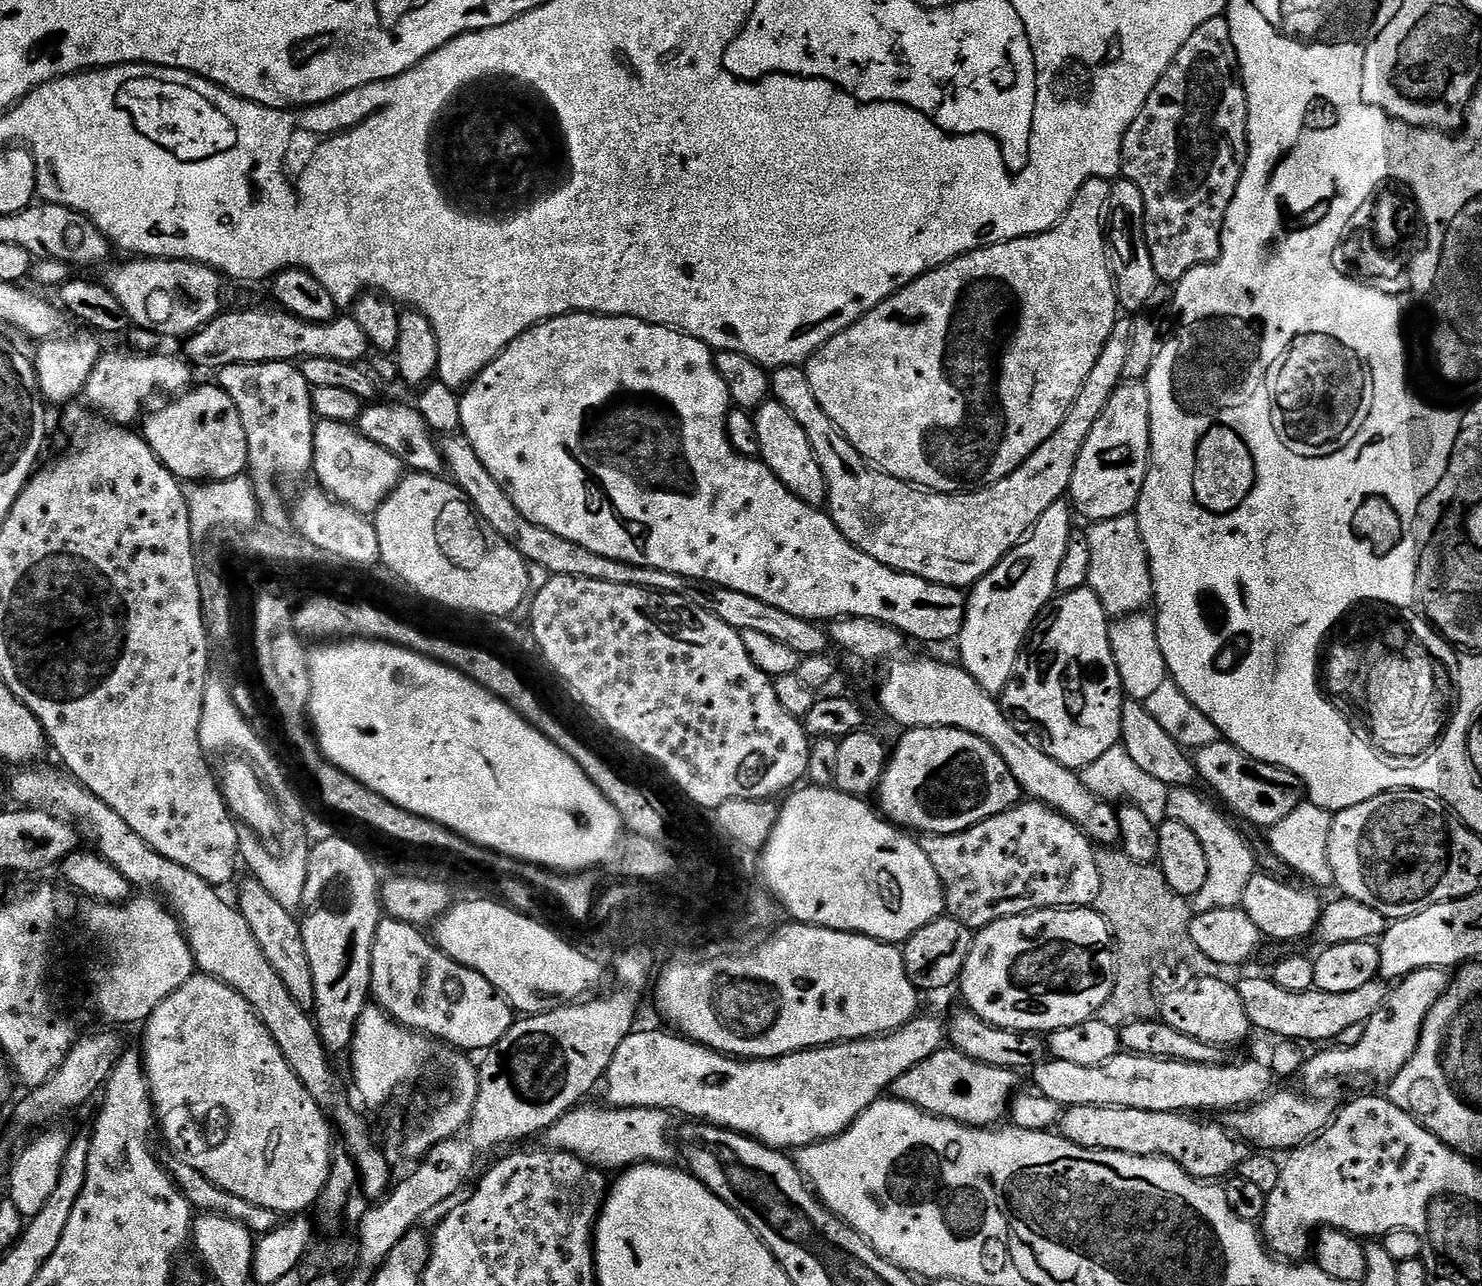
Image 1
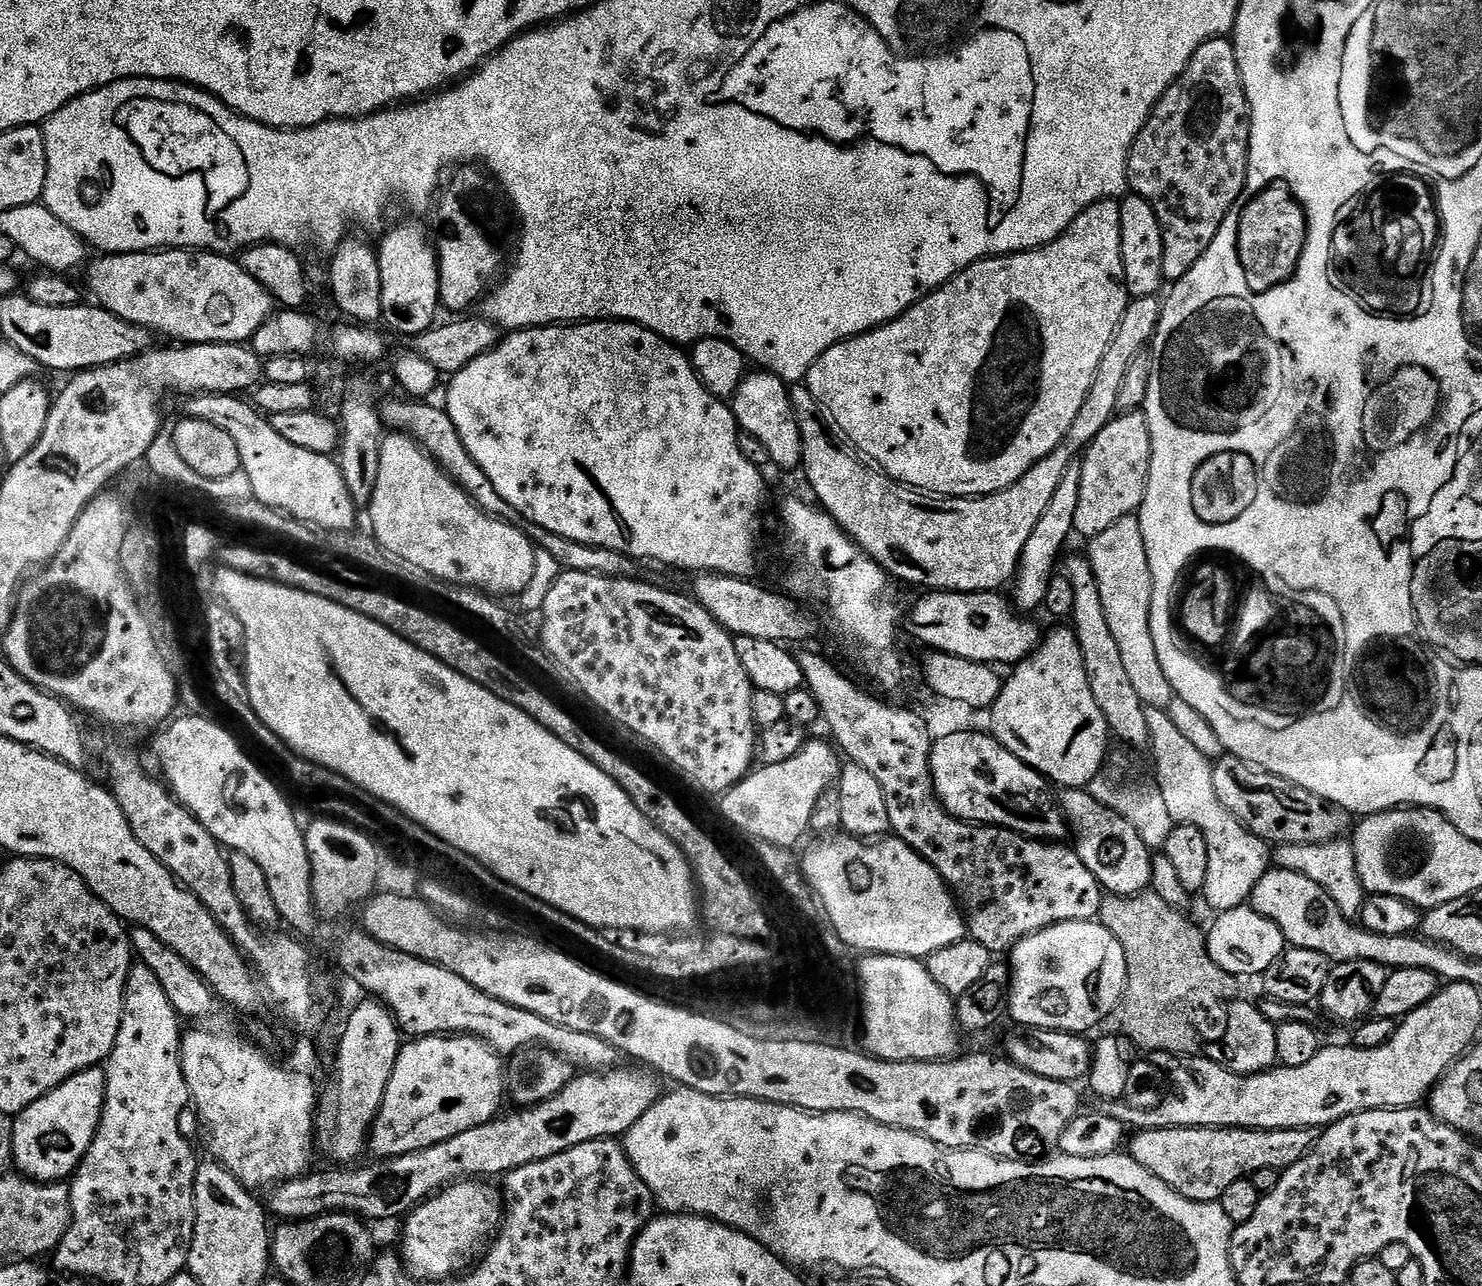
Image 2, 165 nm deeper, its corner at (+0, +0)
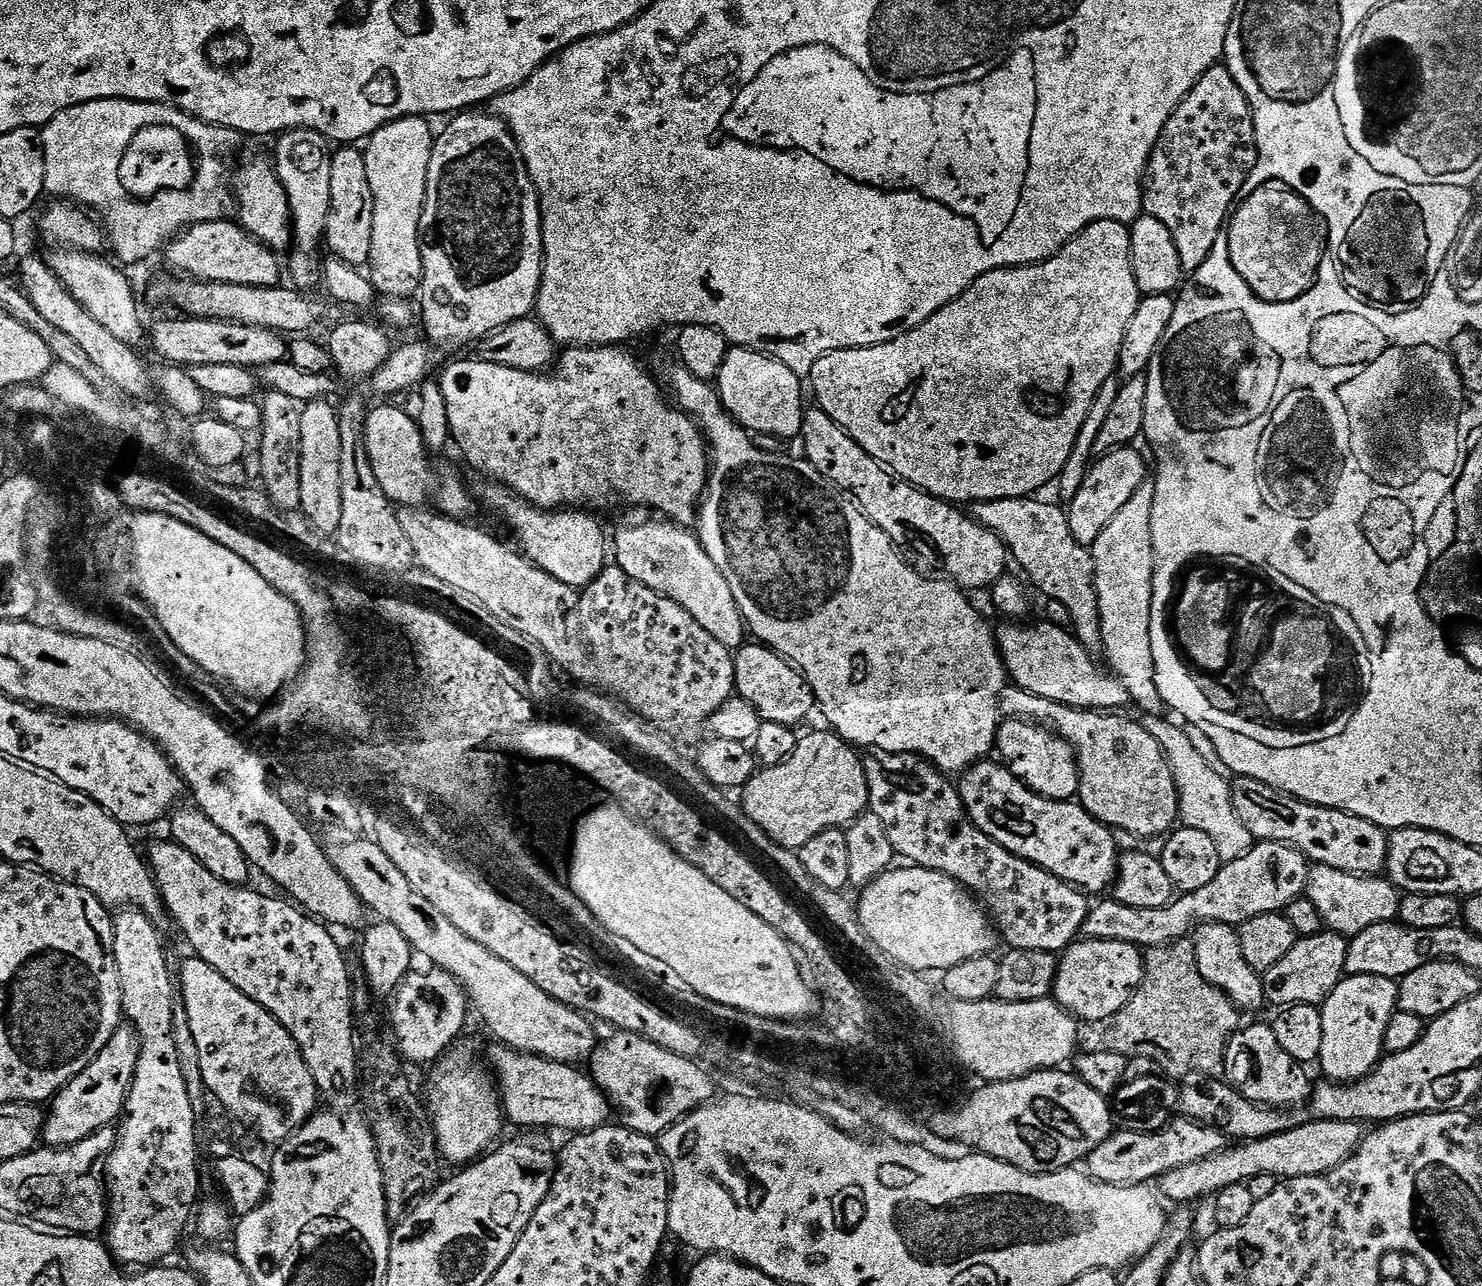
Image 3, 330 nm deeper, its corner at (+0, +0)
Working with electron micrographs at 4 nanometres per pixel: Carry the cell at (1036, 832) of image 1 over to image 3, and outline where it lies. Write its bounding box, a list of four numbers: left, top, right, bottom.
[863,752,1089,954]

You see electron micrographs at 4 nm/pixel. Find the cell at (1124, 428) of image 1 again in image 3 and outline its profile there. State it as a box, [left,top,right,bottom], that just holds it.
[1066,446,1150,546]

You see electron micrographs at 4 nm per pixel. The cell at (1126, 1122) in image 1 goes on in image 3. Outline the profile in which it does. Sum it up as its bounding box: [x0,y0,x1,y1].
[1158,1119,1364,1206]

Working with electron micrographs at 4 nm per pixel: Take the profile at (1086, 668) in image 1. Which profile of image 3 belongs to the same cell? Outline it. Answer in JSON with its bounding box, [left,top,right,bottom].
[995,719,1080,800]

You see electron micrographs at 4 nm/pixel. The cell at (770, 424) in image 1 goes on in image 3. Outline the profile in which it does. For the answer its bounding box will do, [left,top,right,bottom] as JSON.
[714,346,806,442]

